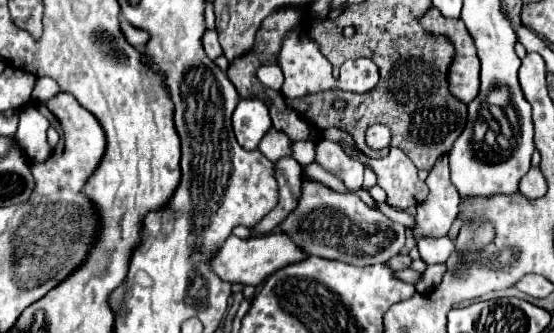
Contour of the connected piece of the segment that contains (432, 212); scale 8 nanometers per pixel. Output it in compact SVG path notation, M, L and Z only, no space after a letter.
M441 156L427 176L429 196L417 206L417 226L421 234L441 236L447 234L457 212L459 212L459 194L449 178L449 160Z

